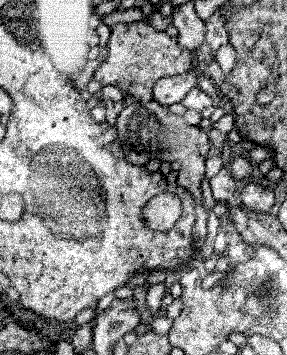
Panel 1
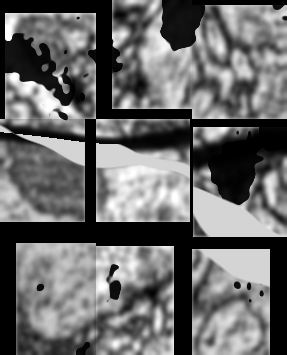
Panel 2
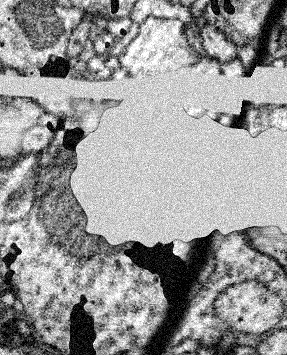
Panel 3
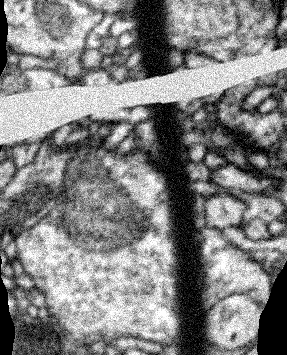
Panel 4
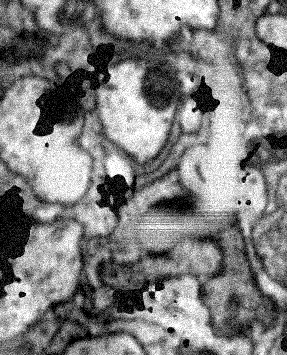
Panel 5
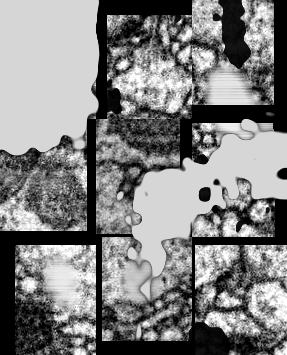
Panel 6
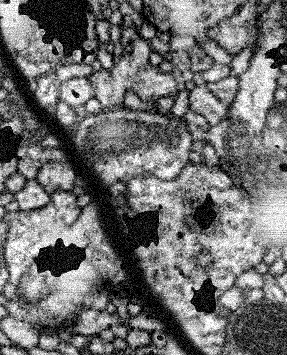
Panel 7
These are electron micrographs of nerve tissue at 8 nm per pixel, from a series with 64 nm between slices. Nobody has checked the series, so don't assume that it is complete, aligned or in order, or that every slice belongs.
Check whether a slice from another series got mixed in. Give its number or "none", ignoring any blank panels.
5

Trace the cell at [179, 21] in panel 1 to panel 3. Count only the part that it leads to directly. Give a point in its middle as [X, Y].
[218, 48]

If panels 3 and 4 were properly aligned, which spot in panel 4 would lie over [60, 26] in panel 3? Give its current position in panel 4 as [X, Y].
[79, 22]

